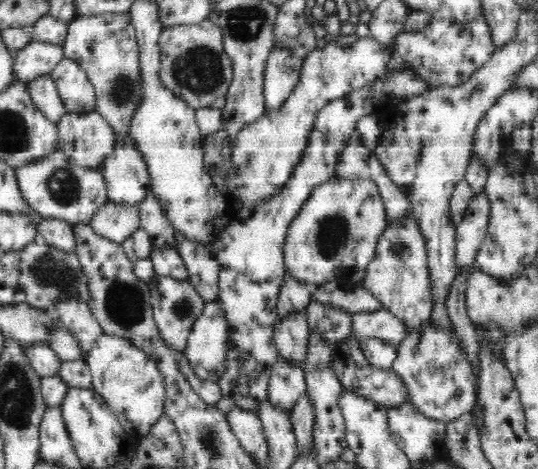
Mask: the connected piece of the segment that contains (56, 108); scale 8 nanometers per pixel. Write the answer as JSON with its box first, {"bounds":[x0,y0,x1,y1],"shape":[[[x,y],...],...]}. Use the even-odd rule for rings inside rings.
{"bounds":[27,74,67,124],"shape":[[[48,74],[28,82],[27,87],[36,109],[41,111],[50,121],[56,124],[67,112],[56,85]]]}

